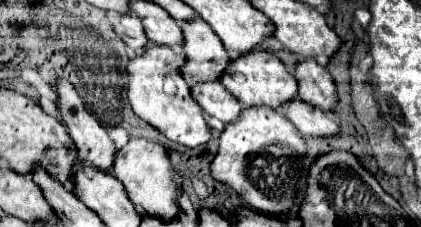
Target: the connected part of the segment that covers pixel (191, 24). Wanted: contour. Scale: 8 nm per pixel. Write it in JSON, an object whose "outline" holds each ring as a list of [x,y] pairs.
{"outline":[[[200,17],[182,21],[180,27],[184,31],[182,49],[186,53],[186,65],[182,67],[182,75],[186,83],[194,87],[204,81],[220,81],[220,75],[226,73],[234,57],[224,49],[218,35]]]}

